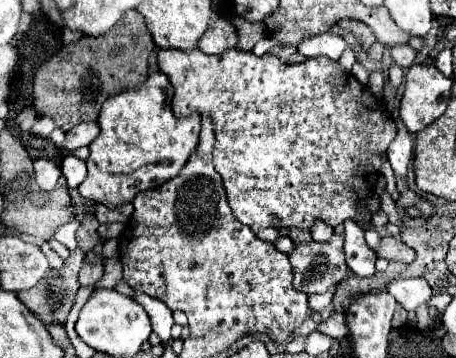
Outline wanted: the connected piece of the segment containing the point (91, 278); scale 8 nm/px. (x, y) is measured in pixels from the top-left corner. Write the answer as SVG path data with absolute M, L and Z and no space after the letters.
M83 262L83 268L79 272L79 284L81 286L95 286L101 276L103 276L101 262Z

